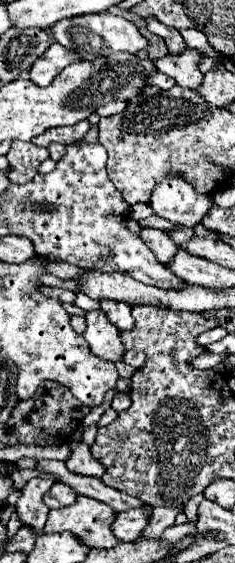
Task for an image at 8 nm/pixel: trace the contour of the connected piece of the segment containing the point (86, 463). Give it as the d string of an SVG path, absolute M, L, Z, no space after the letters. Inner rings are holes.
M70 444L70 448L72 448L72 456L66 462L66 468L70 472L82 474L82 476L102 478L102 472L106 472L106 468L102 468L102 464L92 458L90 448L86 444Z

